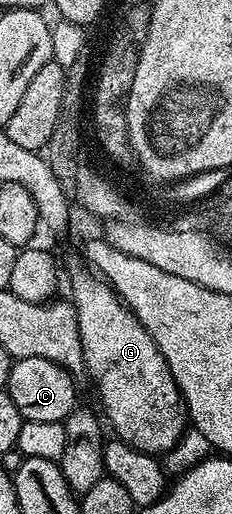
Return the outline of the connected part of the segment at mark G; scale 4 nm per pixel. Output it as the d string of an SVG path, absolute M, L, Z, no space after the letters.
M83 271L72 276L70 302L76 307L84 367L87 375L90 374L96 379L96 392L100 395L101 406L104 407L103 419L110 428L112 423L112 428L116 431L113 433L119 439L125 440L130 447L149 454L168 452L184 437L190 424L188 410L184 407L184 400L174 382L174 374L170 374L170 366L166 366L166 358L162 358L162 350L158 350L154 338L150 338L142 322L138 322L138 318L109 286L108 281L95 271Z

